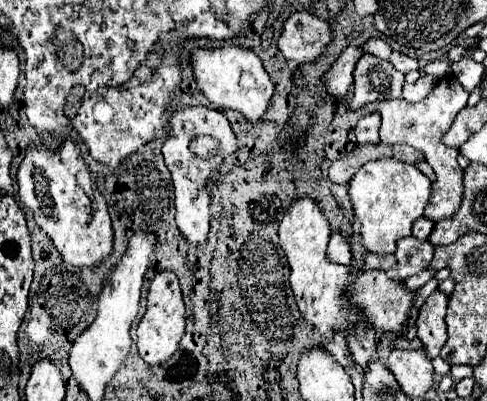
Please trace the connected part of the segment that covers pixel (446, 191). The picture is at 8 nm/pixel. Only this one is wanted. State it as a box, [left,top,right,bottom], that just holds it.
[377,75,469,221]

